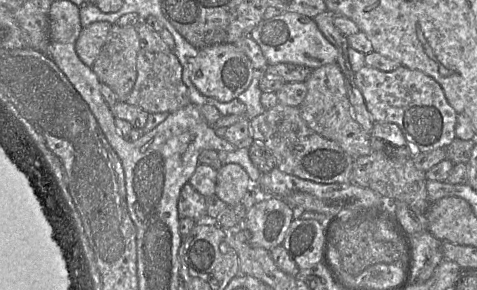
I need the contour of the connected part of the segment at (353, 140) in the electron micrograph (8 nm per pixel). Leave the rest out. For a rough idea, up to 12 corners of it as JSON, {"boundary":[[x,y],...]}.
{"boundary":[[337,63],[312,71],[302,119],[353,158],[371,154]]}

